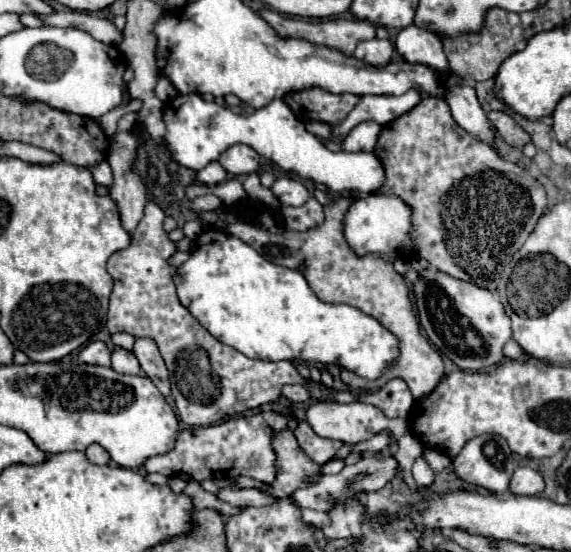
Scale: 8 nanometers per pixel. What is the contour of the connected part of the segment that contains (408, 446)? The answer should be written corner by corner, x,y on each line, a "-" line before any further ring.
406,433
400,441
398,441
398,451
396,451
396,459
398,459
398,471
404,475
404,481
406,485
416,491
418,485
412,477
412,465
416,461
416,457
420,457
424,453
424,445
412,435
412,433

